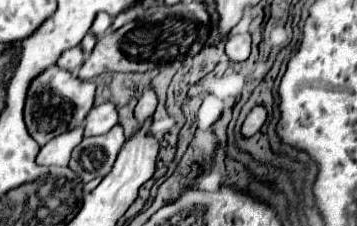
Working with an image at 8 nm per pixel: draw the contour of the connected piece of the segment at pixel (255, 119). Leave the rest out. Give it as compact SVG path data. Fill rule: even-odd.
M261 106L253 108L253 110L249 112L249 116L245 118L243 126L241 126L241 136L243 136L243 138L251 138L251 136L261 128L261 124L265 122L265 118L267 118L265 108L261 108Z

